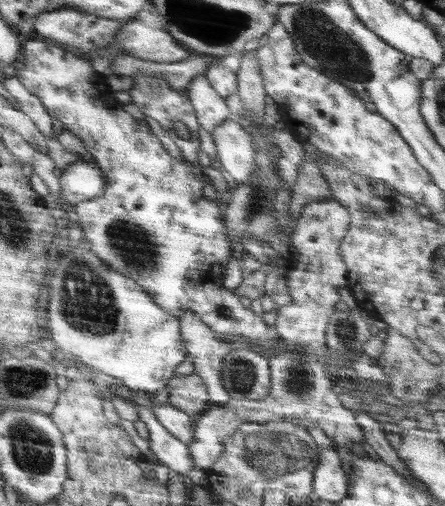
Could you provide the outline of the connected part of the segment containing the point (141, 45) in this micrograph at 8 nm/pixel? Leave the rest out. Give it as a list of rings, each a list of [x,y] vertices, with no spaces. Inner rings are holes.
[[[137,18],[124,22],[114,42],[119,43],[124,52],[135,58],[155,62],[173,63],[193,54],[167,31],[154,30]]]

